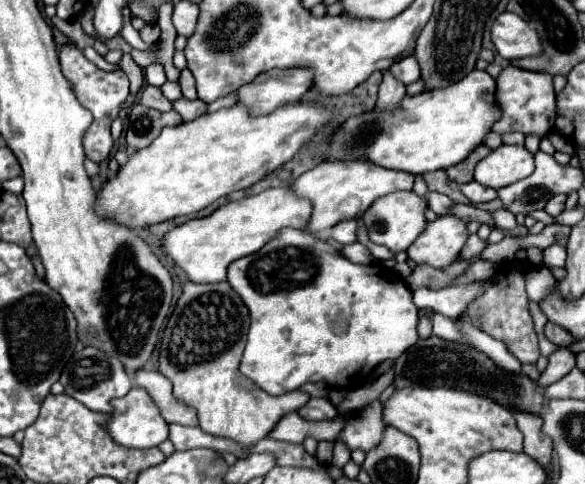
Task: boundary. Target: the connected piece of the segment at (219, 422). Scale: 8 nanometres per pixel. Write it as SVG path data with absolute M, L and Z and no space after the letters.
M186 282L162 336L158 366L174 384L174 398L196 410L204 432L234 440L244 450L250 450L266 438L284 414L296 412L310 400L310 396L300 390L284 396L270 396L240 374L238 364L244 352L248 326L248 308L228 282Z

